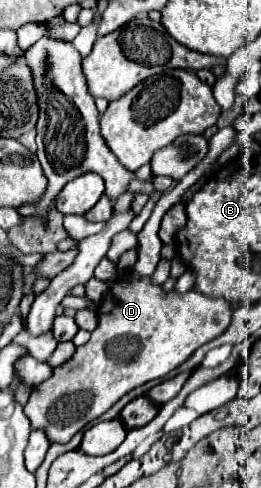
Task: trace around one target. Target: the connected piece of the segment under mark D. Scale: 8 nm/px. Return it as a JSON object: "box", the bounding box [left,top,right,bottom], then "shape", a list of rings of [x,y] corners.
{"box":[25,273,233,443],"shape":[[[129,273],[111,285],[109,293],[97,309],[97,317],[99,325],[91,333],[89,343],[77,347],[75,355],[69,361],[65,361],[61,367],[55,367],[55,377],[49,377],[47,381],[43,381],[43,385],[37,385],[29,397],[29,403],[25,405],[31,427],[47,429],[47,437],[51,437],[51,443],[67,443],[79,429],[103,415],[125,393],[139,385],[145,385],[147,381],[165,377],[169,371],[187,361],[191,353],[197,351],[201,345],[219,337],[231,325],[233,303],[225,297],[199,293],[197,289],[189,289],[187,293],[177,293],[173,289],[165,293],[161,285],[151,281],[151,277],[135,277]]]}

